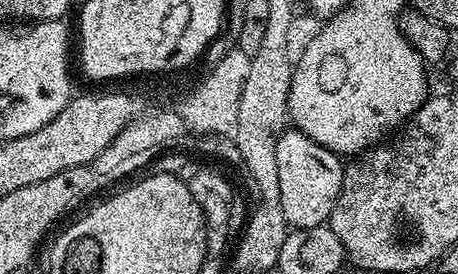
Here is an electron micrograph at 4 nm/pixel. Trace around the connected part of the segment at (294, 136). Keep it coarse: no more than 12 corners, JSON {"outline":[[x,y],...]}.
{"outline":[[299,129],[278,139],[278,191],[293,230],[318,228],[345,162]]}

